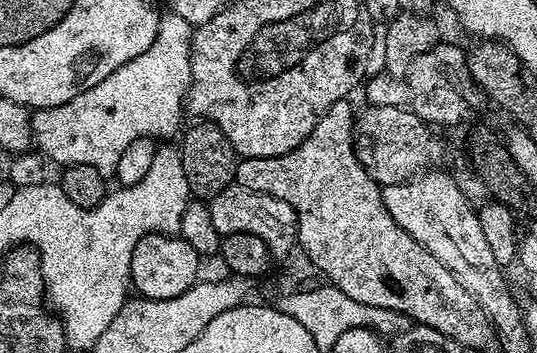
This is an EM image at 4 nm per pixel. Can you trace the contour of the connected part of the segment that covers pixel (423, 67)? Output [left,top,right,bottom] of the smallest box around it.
[406,41,486,128]

